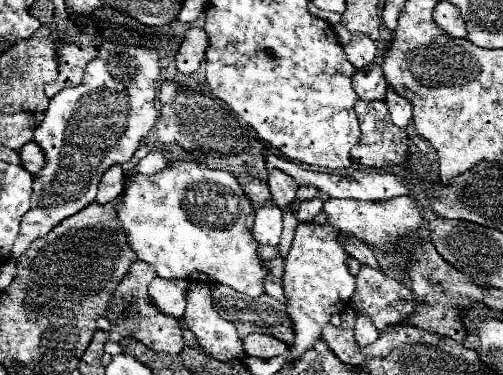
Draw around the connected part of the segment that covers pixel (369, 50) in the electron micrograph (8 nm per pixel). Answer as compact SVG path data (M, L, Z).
M350 34L350 36L352 36L352 40L342 46L348 62L352 62L352 66L356 66L356 68L372 64L378 54L374 40L370 40L370 36L366 36L366 34Z

